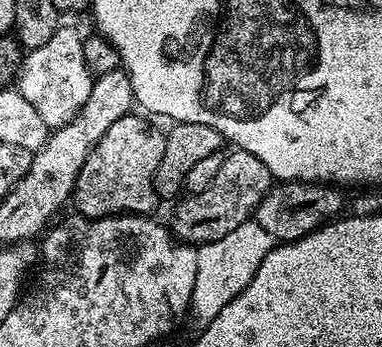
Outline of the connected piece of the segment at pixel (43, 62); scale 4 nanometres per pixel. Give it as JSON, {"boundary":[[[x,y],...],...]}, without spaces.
{"boundary":[[[62,25],[56,33],[52,33],[52,41],[48,41],[48,45],[40,45],[40,49],[29,52],[22,60],[20,74],[16,79],[16,90],[32,103],[50,129],[68,125],[68,121],[76,117],[84,101],[88,101],[88,93],[92,93],[95,76],[91,74],[85,63],[85,55],[82,52],[83,42],[83,36],[78,36],[72,28]]]}

